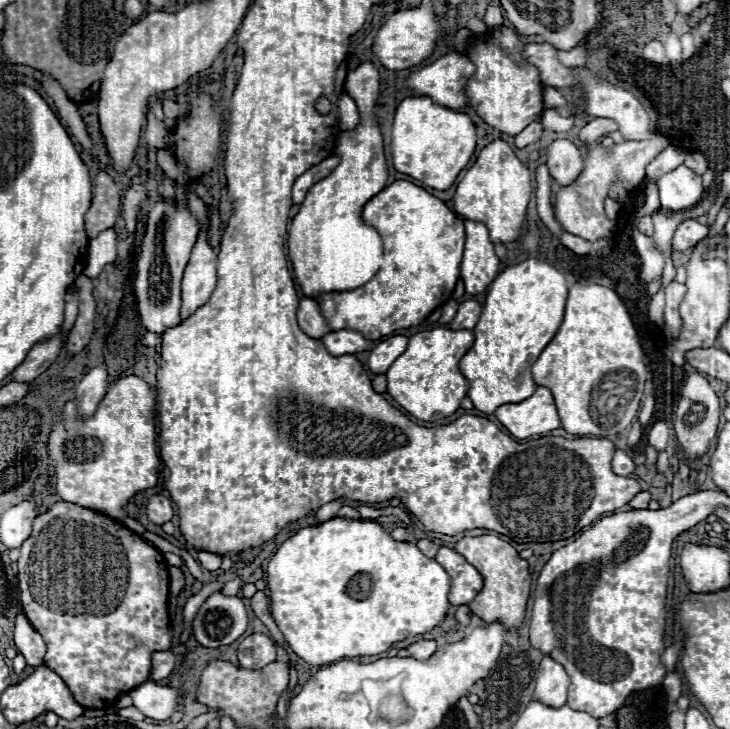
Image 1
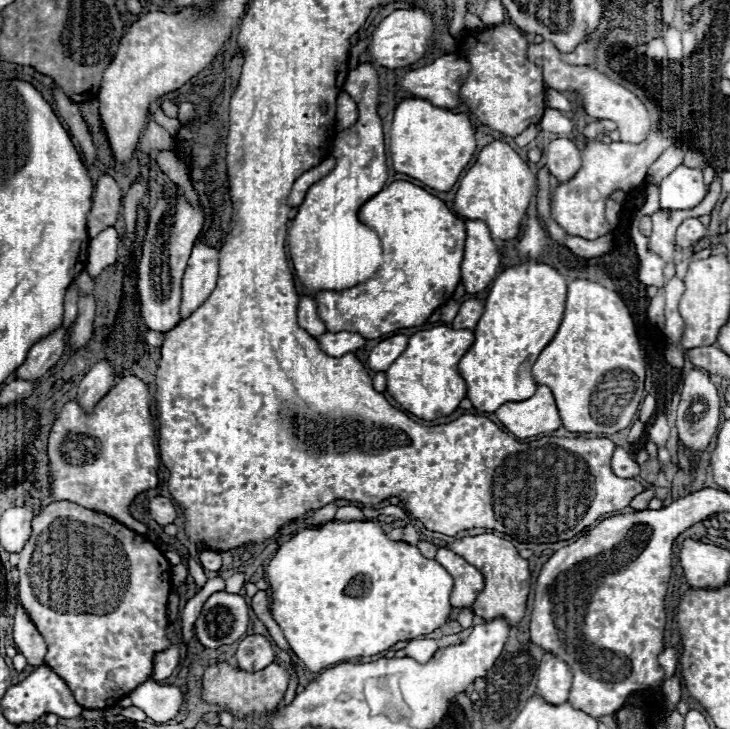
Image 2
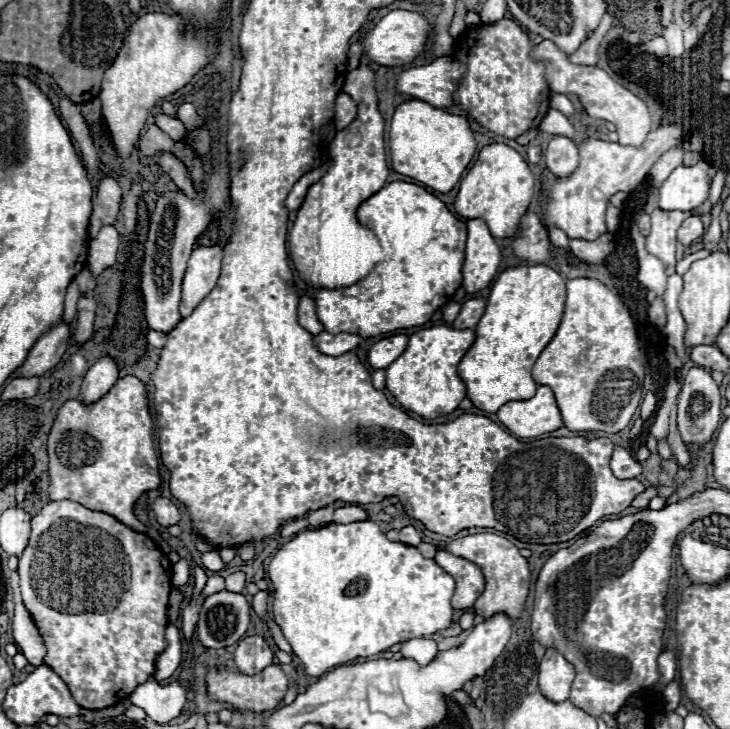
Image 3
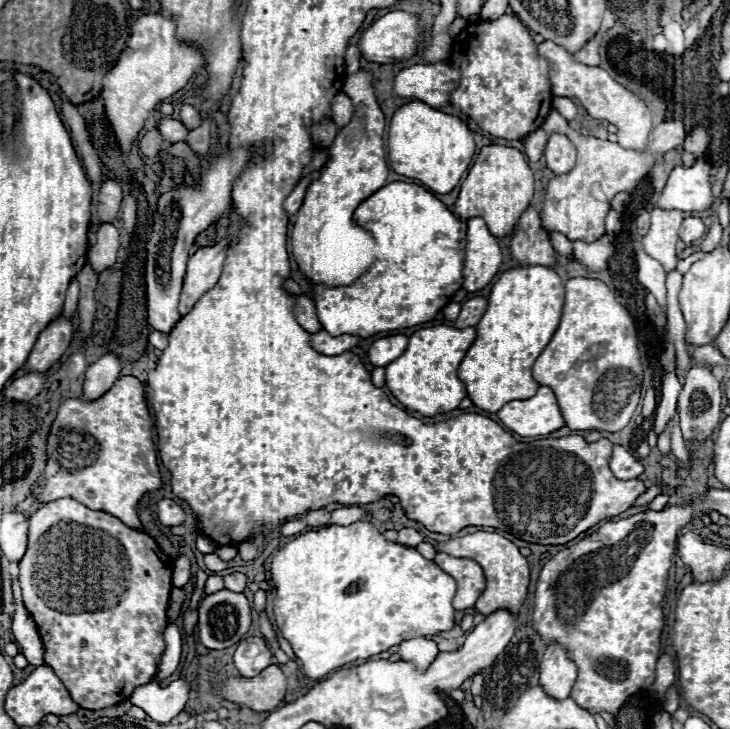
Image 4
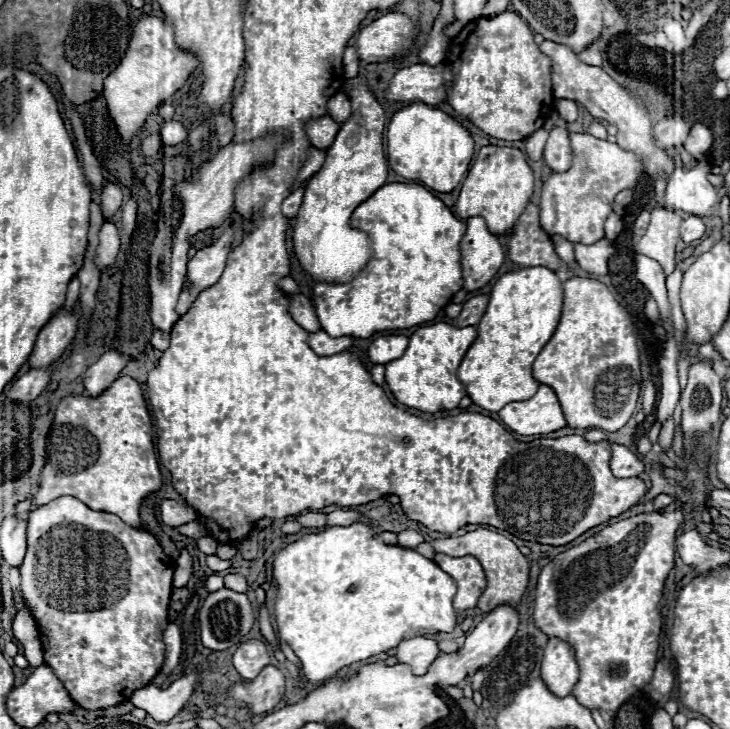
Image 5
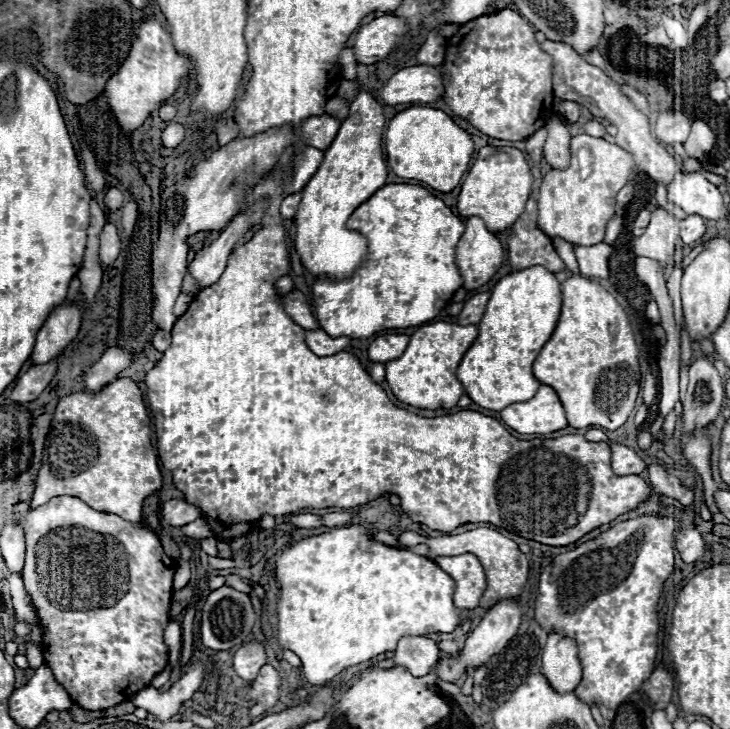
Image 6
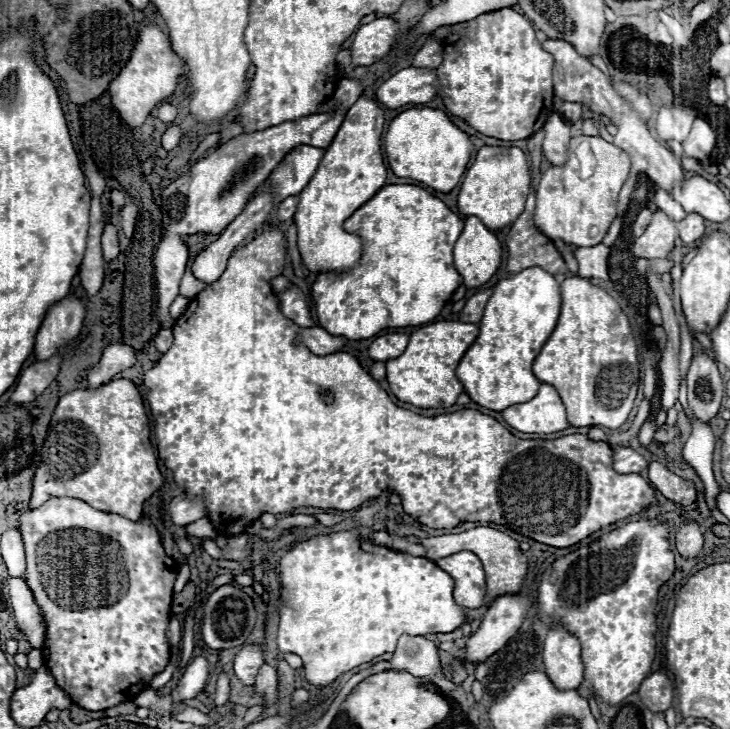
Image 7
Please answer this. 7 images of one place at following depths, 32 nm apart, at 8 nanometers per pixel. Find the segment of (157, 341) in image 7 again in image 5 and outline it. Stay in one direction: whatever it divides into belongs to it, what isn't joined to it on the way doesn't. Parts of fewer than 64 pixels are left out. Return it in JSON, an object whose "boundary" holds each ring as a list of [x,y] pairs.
{"boundary":[[[156,330],[150,338],[150,344],[156,348],[156,350],[166,350],[170,346],[170,334],[168,332],[162,332],[162,330]]]}

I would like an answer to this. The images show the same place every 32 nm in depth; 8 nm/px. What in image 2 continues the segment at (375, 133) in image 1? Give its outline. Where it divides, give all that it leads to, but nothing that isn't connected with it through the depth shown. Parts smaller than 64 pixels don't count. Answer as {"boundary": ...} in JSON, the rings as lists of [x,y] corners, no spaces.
{"boundary":[[[360,64],[358,68],[348,72],[344,92],[350,94],[358,104],[358,120],[354,126],[342,130],[336,134],[332,142],[332,156],[336,158],[336,166],[318,180],[320,184],[312,184],[308,188],[306,200],[298,208],[298,214],[292,222],[292,228],[288,232],[288,248],[290,258],[294,262],[294,270],[298,278],[302,280],[306,292],[320,292],[320,290],[346,290],[352,288],[364,280],[368,280],[376,268],[382,264],[382,246],[378,234],[364,226],[358,220],[360,206],[370,200],[374,194],[378,194],[386,180],[388,180],[388,168],[386,168],[386,154],[384,154],[384,138],[382,138],[382,120],[376,112],[378,106],[378,76],[376,70],[370,64]]]}

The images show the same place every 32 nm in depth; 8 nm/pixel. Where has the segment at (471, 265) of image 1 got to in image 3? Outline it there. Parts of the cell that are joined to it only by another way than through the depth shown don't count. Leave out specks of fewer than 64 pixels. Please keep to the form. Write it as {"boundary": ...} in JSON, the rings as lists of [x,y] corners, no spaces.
{"boundary":[[[468,220],[468,240],[466,240],[466,258],[462,266],[466,292],[476,292],[486,288],[498,272],[502,254],[492,238],[484,220]]]}

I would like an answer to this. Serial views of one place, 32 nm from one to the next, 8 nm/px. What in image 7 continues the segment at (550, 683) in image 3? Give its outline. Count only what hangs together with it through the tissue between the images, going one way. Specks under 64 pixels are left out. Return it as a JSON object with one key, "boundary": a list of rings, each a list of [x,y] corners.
{"boundary":[[[552,624],[544,644],[544,668],[560,690],[578,688],[584,680],[580,640],[566,626]]]}

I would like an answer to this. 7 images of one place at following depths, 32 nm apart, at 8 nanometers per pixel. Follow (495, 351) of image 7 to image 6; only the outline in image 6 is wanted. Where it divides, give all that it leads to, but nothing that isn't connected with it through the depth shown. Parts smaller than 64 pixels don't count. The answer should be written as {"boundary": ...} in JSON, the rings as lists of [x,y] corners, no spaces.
{"boundary":[[[532,266],[498,280],[478,324],[480,334],[456,370],[456,376],[472,402],[500,412],[504,406],[526,402],[536,394],[540,382],[532,374],[532,362],[536,360],[536,354],[540,354],[540,346],[552,336],[561,306],[561,283],[542,266]]]}

